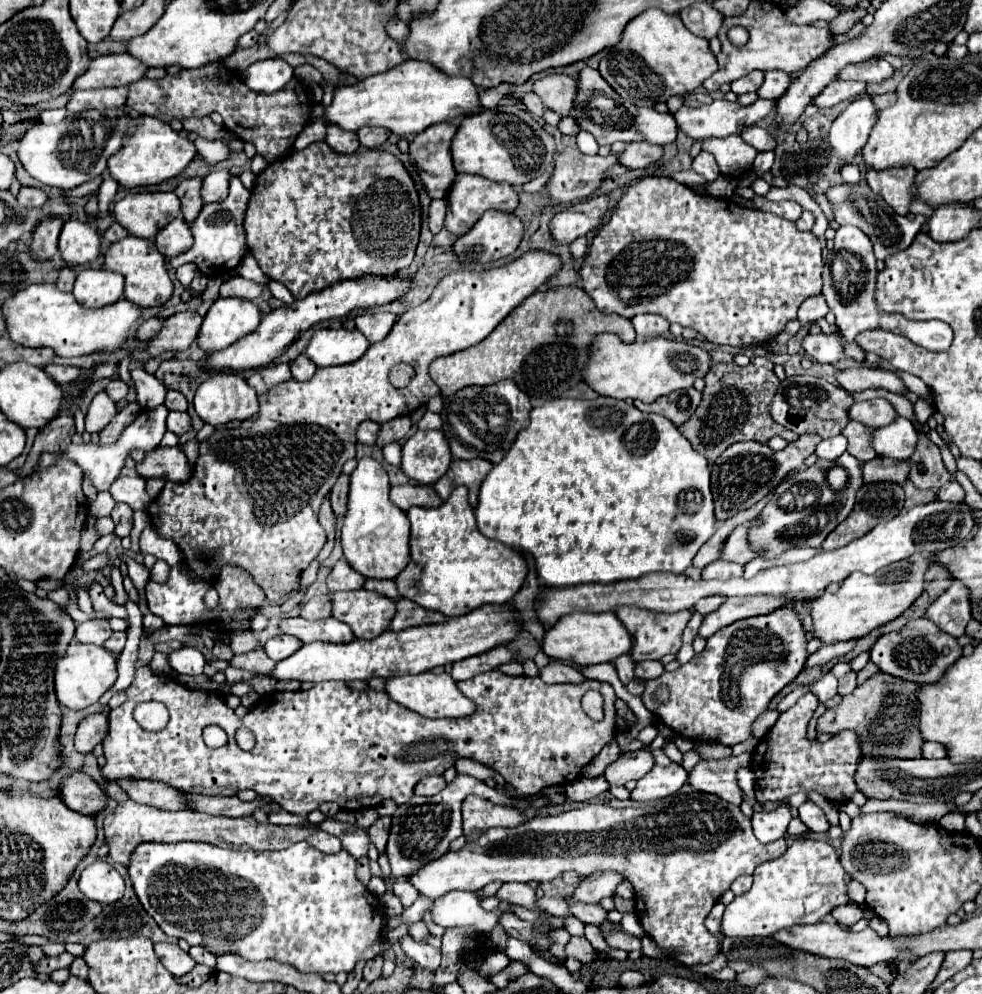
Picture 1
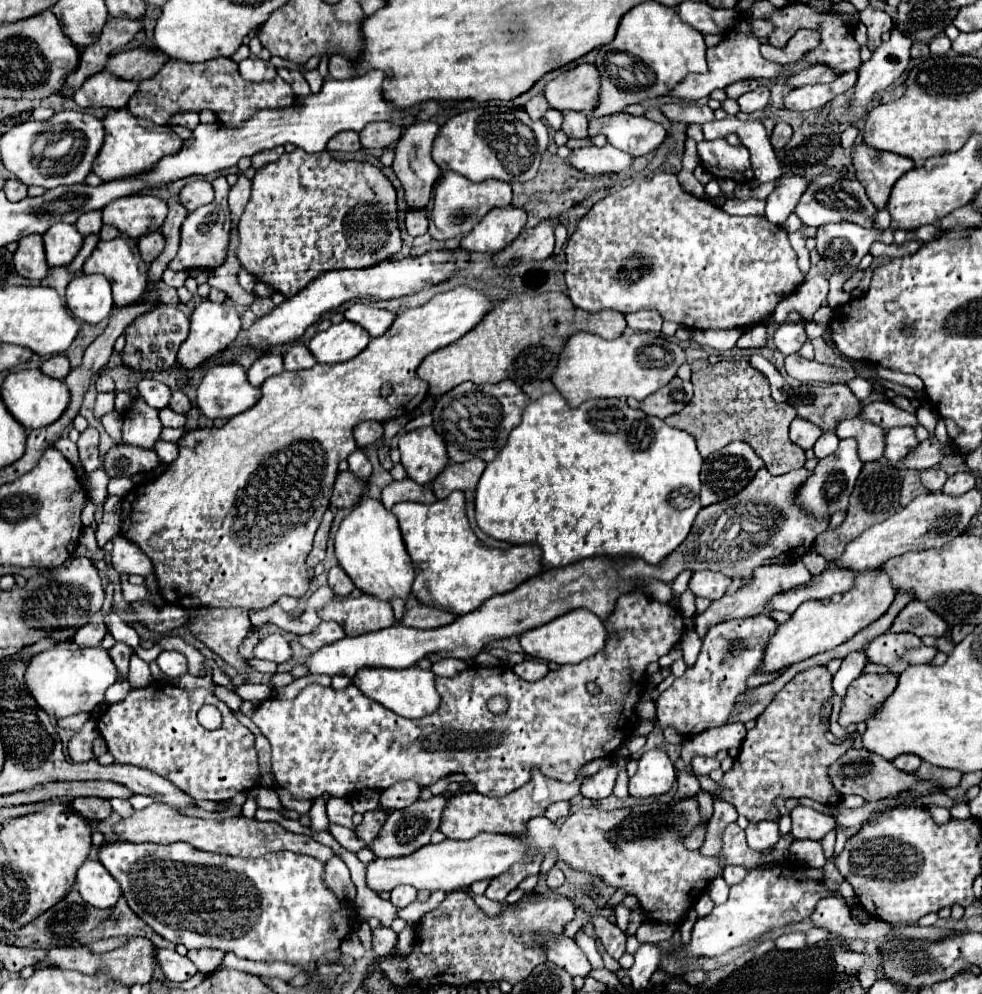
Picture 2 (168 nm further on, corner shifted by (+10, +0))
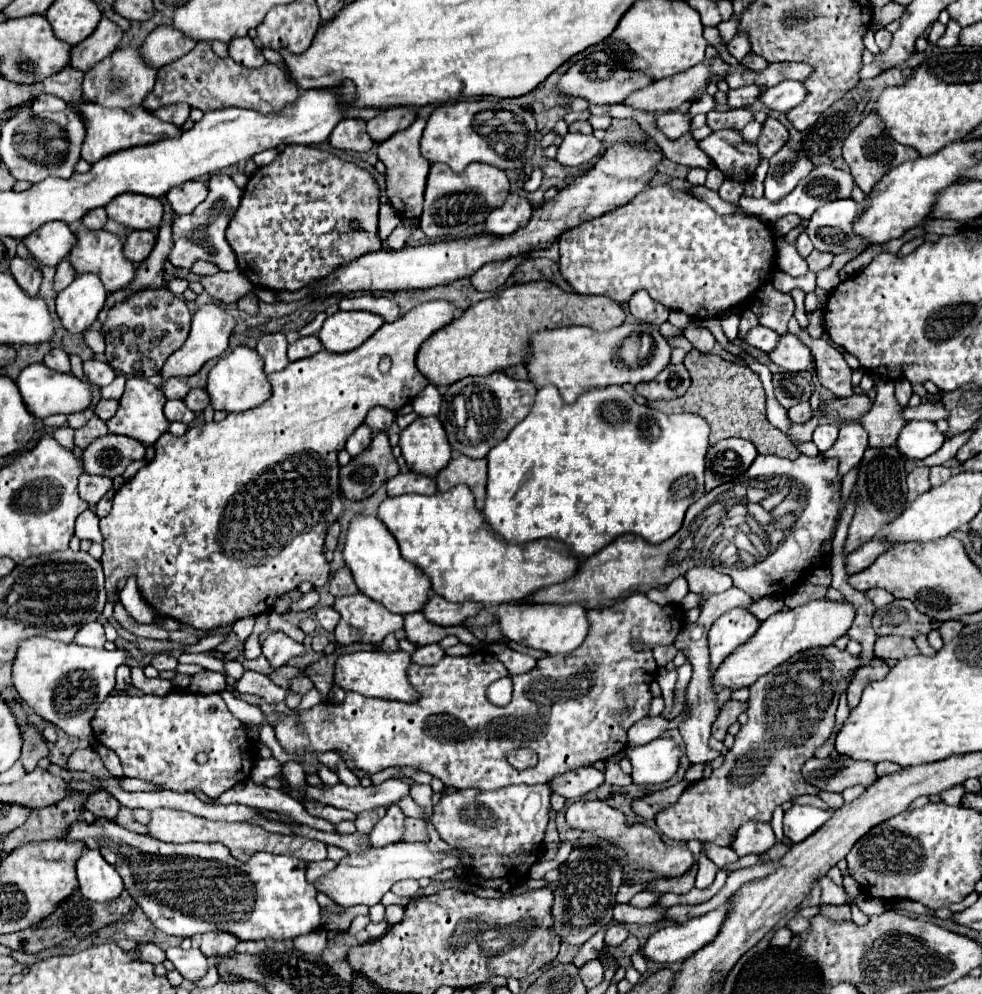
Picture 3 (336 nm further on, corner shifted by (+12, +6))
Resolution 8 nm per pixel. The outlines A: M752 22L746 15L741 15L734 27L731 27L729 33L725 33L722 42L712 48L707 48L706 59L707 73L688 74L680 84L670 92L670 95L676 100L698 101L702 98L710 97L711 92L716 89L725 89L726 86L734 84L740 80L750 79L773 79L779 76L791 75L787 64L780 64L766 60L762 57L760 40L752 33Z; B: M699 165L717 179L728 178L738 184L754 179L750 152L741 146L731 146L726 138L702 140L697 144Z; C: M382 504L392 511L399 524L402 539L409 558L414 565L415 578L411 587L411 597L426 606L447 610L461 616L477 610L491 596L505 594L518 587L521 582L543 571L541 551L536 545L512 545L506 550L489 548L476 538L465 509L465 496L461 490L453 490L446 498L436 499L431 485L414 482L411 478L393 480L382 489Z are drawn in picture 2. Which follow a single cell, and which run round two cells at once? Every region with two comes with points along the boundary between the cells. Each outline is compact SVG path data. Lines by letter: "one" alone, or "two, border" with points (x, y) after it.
A: one
B: one
C: two, border (436, 501), (431, 503), (399, 501), (390, 509)

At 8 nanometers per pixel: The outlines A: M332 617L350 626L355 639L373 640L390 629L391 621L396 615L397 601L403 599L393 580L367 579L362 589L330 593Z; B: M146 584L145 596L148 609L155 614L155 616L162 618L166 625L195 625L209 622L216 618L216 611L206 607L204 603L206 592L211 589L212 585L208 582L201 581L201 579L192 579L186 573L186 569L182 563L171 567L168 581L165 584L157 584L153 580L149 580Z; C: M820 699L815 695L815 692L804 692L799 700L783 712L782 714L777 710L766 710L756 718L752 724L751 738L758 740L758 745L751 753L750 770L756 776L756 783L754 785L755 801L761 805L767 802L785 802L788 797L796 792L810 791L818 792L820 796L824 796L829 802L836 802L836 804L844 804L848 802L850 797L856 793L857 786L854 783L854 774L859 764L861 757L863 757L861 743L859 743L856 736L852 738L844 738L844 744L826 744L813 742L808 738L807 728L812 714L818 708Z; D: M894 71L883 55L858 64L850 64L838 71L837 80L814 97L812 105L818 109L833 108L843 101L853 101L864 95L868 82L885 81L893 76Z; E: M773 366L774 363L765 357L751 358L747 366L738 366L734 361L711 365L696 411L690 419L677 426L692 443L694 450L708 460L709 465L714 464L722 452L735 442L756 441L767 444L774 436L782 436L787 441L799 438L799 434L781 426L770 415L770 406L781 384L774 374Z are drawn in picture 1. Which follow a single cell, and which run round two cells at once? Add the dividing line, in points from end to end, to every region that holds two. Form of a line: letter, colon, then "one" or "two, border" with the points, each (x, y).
A: two, border (363, 589), (377, 591), (396, 601)
B: one
C: two, border (780, 713), (769, 730), (758, 740)
D: two, border (837, 80), (860, 80), (866, 83)
E: one

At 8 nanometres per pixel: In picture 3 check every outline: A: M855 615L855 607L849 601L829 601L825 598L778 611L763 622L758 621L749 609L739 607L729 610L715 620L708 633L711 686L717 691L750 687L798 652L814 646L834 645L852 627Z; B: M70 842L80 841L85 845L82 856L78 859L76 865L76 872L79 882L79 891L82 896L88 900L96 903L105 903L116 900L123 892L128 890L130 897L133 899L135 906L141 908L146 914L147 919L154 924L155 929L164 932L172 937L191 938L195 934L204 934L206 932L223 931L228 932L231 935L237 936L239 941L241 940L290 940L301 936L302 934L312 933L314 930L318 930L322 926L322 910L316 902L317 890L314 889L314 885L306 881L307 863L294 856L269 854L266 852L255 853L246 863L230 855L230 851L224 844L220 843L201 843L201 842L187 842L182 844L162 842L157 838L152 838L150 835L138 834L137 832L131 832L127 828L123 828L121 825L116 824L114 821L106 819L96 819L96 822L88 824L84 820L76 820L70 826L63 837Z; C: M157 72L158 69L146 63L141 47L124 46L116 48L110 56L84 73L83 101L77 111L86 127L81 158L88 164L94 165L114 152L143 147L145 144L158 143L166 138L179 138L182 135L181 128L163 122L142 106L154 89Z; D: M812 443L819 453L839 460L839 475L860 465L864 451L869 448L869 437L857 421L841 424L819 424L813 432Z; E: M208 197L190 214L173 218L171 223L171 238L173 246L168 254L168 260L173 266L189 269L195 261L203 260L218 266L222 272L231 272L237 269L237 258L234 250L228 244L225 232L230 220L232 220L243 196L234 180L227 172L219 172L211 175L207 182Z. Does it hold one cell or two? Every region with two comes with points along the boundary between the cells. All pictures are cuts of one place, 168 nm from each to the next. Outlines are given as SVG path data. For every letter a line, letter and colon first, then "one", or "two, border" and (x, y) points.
A: two, border (761, 622), (757, 630), (744, 643), (736, 647), (712, 674)
B: two, border (85, 849), (95, 848), (120, 875), (125, 889)
C: two, border (83, 101), (94, 101), (108, 107), (141, 105)
D: two, border (839, 424), (837, 437), (824, 454)
E: one

